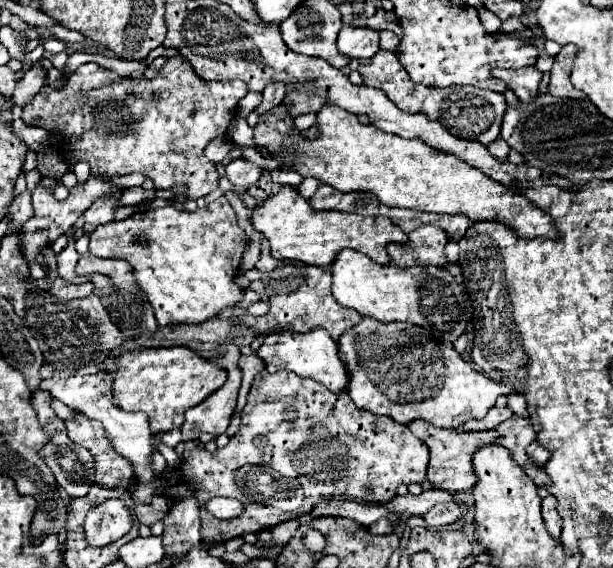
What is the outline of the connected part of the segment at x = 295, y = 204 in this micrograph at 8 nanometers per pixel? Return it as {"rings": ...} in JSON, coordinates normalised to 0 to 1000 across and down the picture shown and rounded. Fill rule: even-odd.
{"rings":[[[462,327],[452,342],[439,345],[436,356],[423,359],[409,377],[413,398],[442,426],[445,454],[468,454],[507,468],[533,472],[546,451],[563,440],[582,440],[599,447],[615,465],[638,465],[628,440],[631,430],[661,430],[664,412],[628,380],[579,380],[566,373],[514,373],[478,327]]]}

